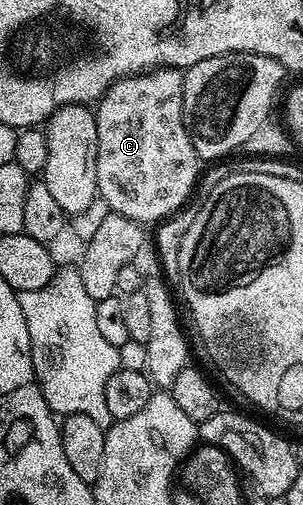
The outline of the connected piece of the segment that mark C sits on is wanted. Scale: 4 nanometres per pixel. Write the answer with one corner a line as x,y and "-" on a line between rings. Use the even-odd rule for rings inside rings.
158,67
138,75
126,75
110,84
94,110
98,125
96,189
99,198
106,201
109,212
130,217
141,225
156,225
185,206
189,202
188,194
197,186
202,160
184,123
184,71

